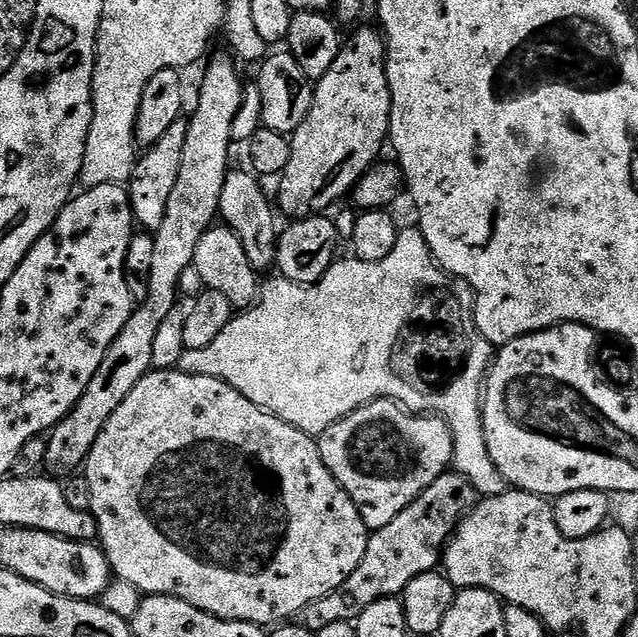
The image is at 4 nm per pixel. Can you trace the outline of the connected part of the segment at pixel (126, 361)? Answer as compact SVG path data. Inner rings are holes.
M216 56L212 61L209 59L208 69L200 80L196 109L192 116L190 112L188 120L186 146L182 150L182 170L178 170L178 182L170 193L166 218L162 218L162 226L153 235L154 258L151 259L146 277L149 292L146 300L133 311L126 326L122 326L118 338L114 338L110 350L106 350L106 358L102 358L102 366L98 366L98 374L90 378L90 386L86 386L82 398L78 398L68 416L59 420L47 437L49 440L44 448L44 464L53 477L68 478L83 469L94 442L98 442L98 434L102 434L102 426L110 422L110 414L114 414L114 410L126 402L126 394L138 386L140 379L153 371L151 355L158 328L177 304L176 287L184 271L192 268L194 250L198 250L202 234L206 234L217 219L222 186L230 171L228 151L234 148L230 126L234 126L234 114L238 114L238 106L244 96L240 76L236 73L237 65L225 56Z

